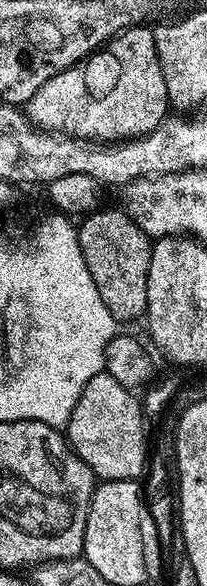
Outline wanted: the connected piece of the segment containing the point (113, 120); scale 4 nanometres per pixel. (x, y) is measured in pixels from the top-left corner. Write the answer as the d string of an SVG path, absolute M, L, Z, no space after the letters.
M134 25L109 39L100 50L67 67L53 79L46 80L26 104L26 114L39 130L106 144L148 135L159 123L164 122L169 111L166 83L155 49L155 33L148 25Z

